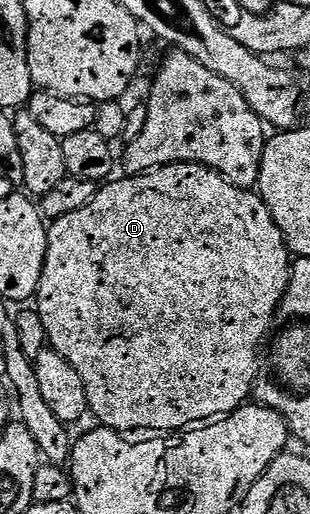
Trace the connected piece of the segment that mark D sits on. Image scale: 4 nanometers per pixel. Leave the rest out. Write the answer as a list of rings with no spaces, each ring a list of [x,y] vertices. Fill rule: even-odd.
[[[179,162],[164,166],[161,170],[151,170],[149,174],[118,178],[103,183],[97,189],[94,200],[86,204],[86,208],[70,212],[70,216],[57,218],[48,226],[46,260],[42,268],[40,287],[37,288],[34,299],[34,309],[42,316],[42,324],[48,333],[48,346],[58,351],[66,360],[70,360],[78,376],[82,376],[88,409],[91,417],[94,416],[100,421],[97,423],[101,427],[117,432],[180,432],[193,424],[204,424],[232,414],[245,405],[253,393],[262,347],[273,329],[276,310],[286,296],[286,288],[290,284],[293,259],[290,257],[286,240],[270,208],[255,189],[238,188],[230,184],[230,180],[226,180],[224,175],[208,166],[197,162]]]

